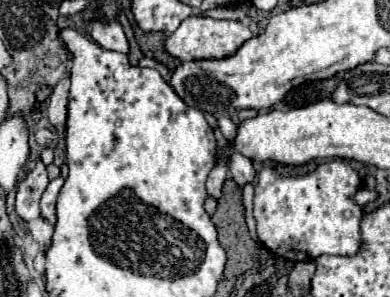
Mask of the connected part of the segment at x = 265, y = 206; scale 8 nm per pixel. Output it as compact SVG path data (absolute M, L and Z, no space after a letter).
M330 160L328 164L320 164L314 172L306 176L280 176L270 166L264 166L258 172L256 188L254 188L254 218L258 226L258 240L270 248L274 254L294 260L306 262L314 260L320 254L334 256L352 256L360 250L360 218L362 210L352 200L354 192L360 188L362 180L352 170L346 160Z

